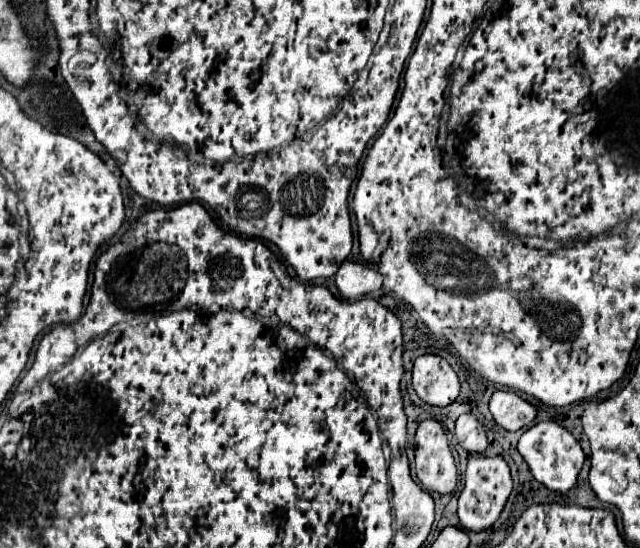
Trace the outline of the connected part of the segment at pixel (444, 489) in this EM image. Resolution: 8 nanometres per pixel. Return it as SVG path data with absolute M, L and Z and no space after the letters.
M426 419L418 425L414 453L416 475L422 487L432 493L452 493L458 471L444 429L436 419Z

